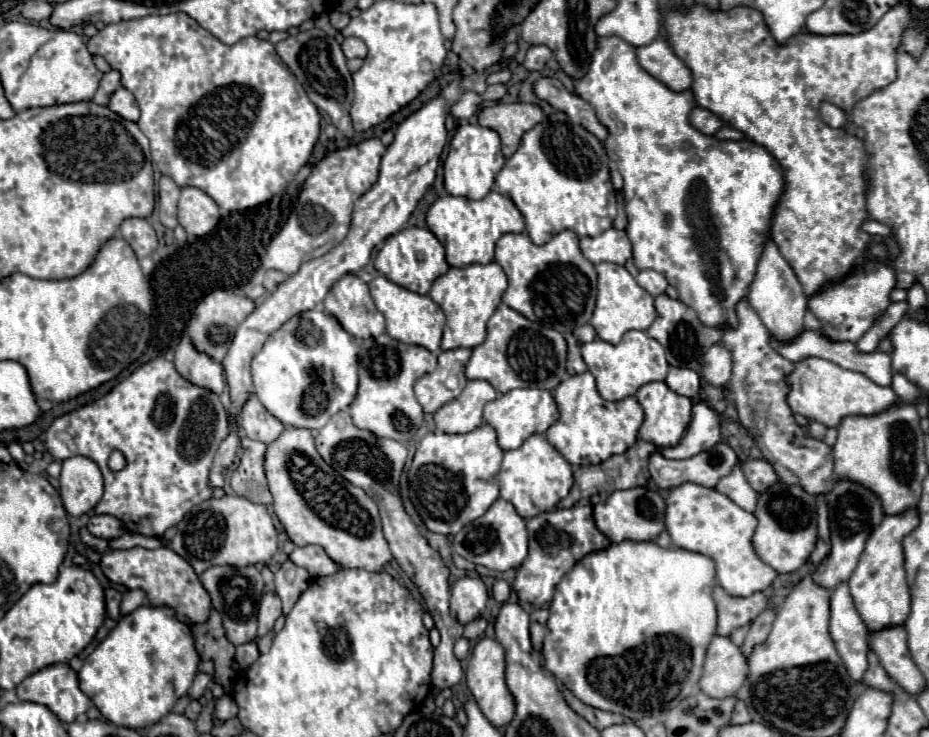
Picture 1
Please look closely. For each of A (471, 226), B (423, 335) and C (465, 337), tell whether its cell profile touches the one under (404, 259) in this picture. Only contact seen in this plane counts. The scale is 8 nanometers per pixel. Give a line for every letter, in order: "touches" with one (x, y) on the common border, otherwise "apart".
A: touches (439, 242)
B: touches (403, 286)
C: touches (437, 278)

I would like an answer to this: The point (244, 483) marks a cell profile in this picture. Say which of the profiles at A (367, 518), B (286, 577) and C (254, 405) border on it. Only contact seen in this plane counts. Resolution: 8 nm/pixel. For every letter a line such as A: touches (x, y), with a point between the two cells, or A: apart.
A: touches (266, 478)
B: apart
C: touches (255, 439)

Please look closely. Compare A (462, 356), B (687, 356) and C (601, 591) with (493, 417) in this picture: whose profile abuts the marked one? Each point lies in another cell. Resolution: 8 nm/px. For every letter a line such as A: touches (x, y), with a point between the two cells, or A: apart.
A: apart
B: apart
C: apart

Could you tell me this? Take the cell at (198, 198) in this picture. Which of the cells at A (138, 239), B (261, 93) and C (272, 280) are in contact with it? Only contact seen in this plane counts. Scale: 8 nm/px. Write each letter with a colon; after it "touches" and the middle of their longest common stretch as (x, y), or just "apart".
A: apart
B: touches (205, 194)
C: apart

